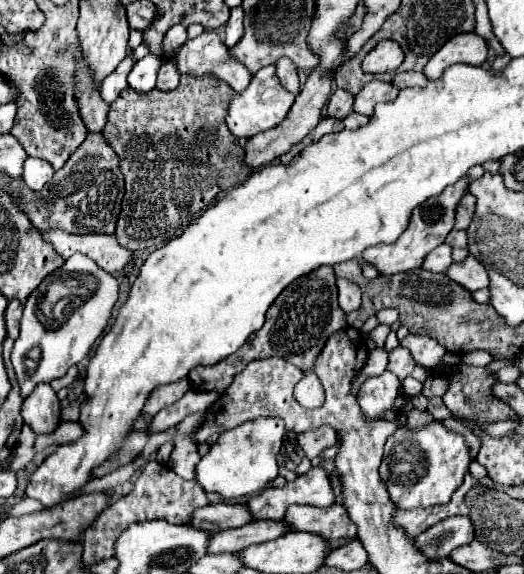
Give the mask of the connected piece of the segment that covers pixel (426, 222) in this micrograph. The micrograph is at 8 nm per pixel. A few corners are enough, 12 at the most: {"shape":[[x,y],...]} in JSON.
{"shape":[[466,174],[414,208],[394,244],[362,252],[384,276],[422,266],[454,228]]}

